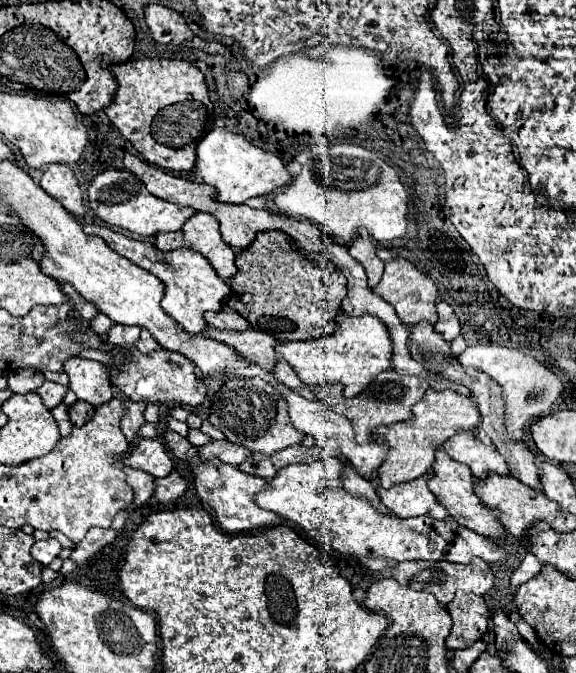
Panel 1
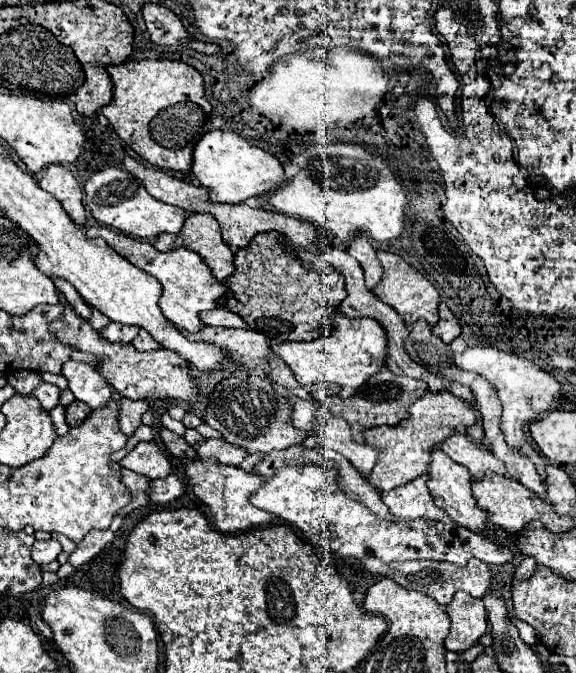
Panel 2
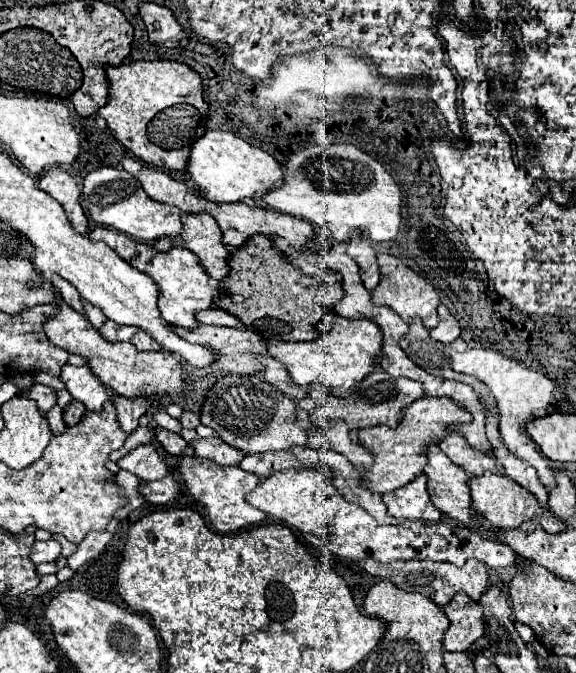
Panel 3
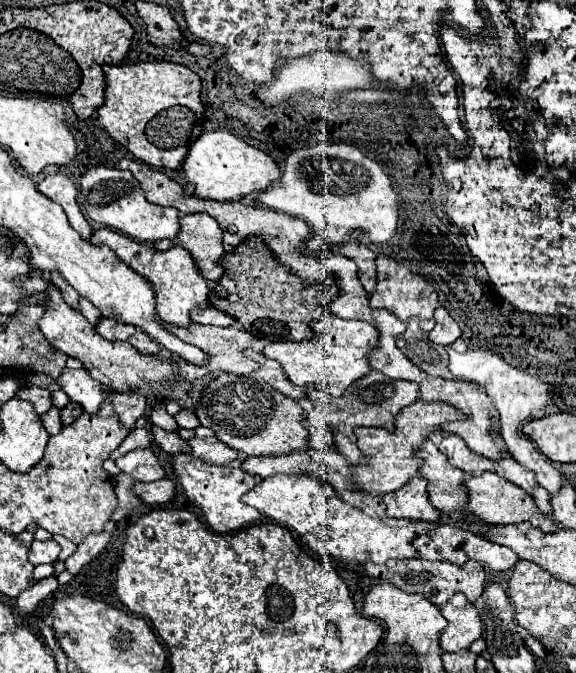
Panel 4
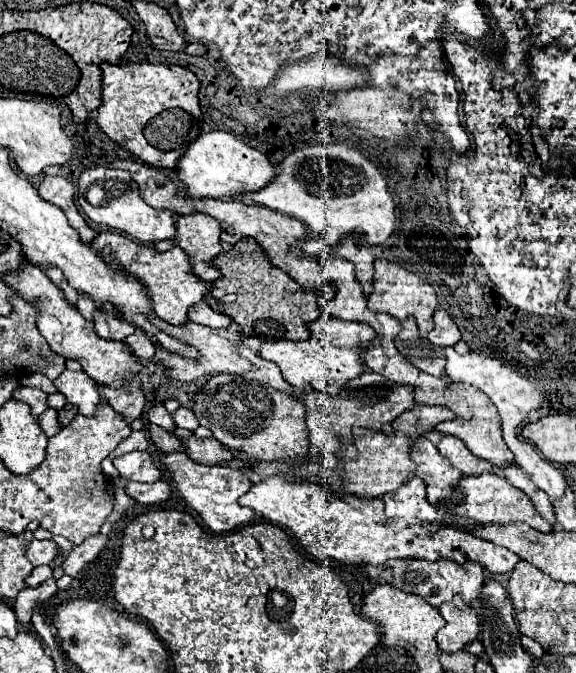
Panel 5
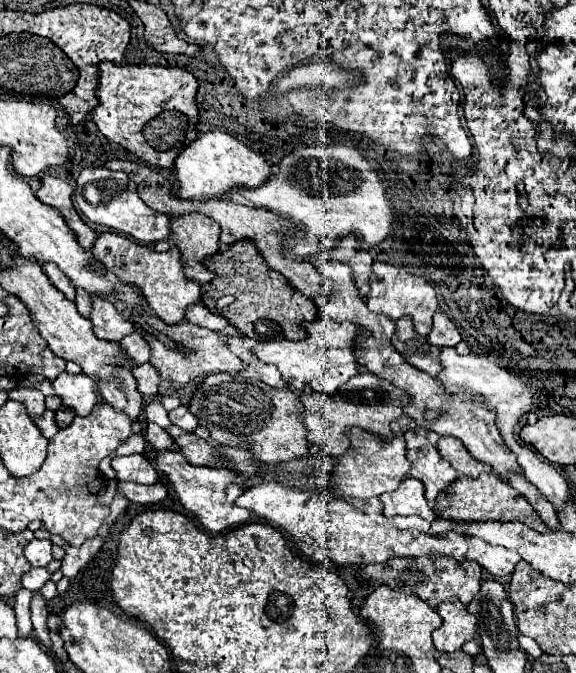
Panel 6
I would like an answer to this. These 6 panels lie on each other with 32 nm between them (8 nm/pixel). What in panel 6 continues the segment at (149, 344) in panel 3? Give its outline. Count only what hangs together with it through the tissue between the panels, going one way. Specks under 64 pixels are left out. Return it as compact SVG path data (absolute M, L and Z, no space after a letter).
M134 332L134 334L126 336L124 340L120 340L120 346L132 364L140 366L150 360L152 348L148 348L148 340L144 340L144 336L140 336L140 332Z

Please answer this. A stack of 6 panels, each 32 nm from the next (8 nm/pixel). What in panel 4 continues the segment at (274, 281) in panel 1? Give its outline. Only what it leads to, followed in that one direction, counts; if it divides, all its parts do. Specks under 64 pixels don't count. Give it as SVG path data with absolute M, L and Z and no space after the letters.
M256 236L244 240L234 252L226 254L222 266L226 272L218 282L214 294L220 298L228 294L240 296L240 302L232 304L234 310L226 312L236 312L236 320L244 326L244 330L266 342L310 340L314 336L314 328L310 324L320 320L328 304L340 296L336 276L328 274L322 282L302 280L288 266L282 266L274 252L270 252L270 248L264 244L264 240Z

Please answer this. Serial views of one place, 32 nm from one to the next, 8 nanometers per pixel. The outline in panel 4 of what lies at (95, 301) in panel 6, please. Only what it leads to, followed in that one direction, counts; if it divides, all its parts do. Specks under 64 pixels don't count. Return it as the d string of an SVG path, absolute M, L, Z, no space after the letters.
M104 318L104 320L96 326L96 330L98 330L100 336L106 338L106 340L128 340L128 338L136 332L134 326L120 324L120 322L114 322L114 320L110 320L110 318Z

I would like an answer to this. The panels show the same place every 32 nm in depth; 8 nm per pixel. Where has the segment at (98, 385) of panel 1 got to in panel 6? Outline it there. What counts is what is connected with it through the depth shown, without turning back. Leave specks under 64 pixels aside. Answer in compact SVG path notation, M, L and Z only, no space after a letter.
M62 372L54 382L54 392L62 398L62 404L74 408L78 416L92 414L94 406L98 404L96 382L84 374L70 374Z

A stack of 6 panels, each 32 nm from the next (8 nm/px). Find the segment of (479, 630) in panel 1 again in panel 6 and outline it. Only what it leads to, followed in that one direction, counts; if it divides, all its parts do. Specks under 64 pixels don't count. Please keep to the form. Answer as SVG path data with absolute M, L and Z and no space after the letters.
M452 598L448 602L442 602L436 610L444 620L444 624L432 634L432 640L440 652L456 652L468 640L476 638L478 624L476 618L468 612L466 604Z

